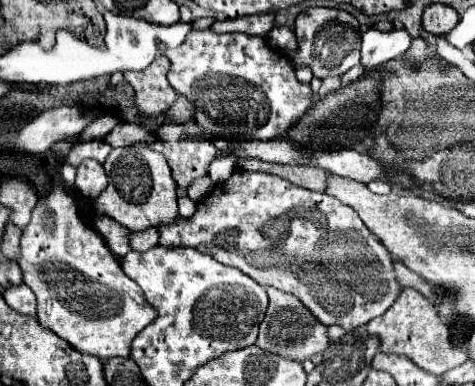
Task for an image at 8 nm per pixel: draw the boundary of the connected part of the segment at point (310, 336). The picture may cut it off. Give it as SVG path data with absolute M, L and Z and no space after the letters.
M267 287L267 295L269 295L269 309L259 327L259 337L255 341L257 347L297 363L303 363L305 359L311 359L313 355L323 353L329 347L331 339L327 335L327 327L317 323L317 319L311 315L311 311L305 305L301 305L299 299L295 299L293 295L281 293L273 287Z

